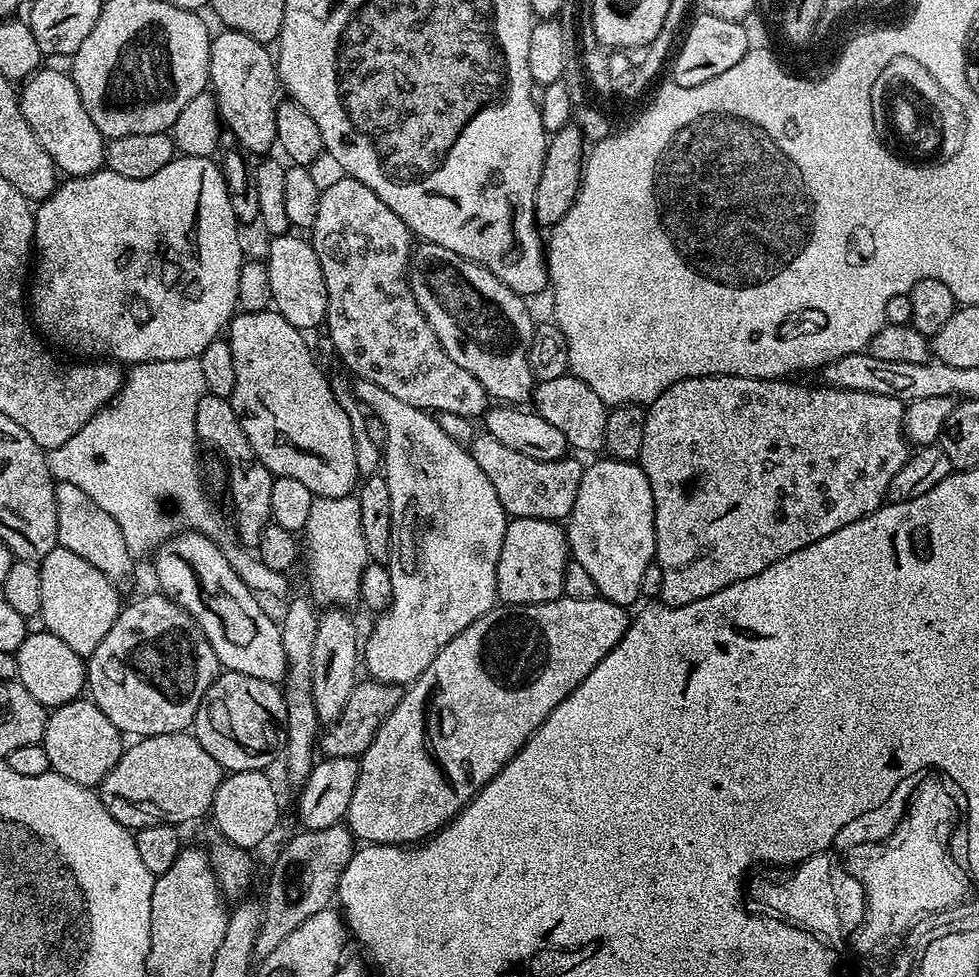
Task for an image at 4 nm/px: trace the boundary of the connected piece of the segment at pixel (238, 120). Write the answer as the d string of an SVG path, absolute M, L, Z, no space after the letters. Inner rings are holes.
M220 30L212 36L212 49L210 50L210 66L208 78L210 91L216 98L216 108L220 112L220 118L225 129L232 131L232 136L237 140L239 147L245 153L256 158L264 158L269 155L271 148L277 147L276 127L274 126L274 114L278 103L278 73L273 53L269 51L259 40L250 38L241 32Z

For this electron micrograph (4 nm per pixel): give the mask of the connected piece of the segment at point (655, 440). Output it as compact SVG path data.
M741 376L686 378L682 382L674 382L674 386L658 394L658 398L647 405L644 413L646 426L642 430L642 450L638 463L654 494L654 562L662 570L659 599L667 607L686 606L690 602L710 598L710 594L718 594L718 590L726 590L726 586L742 582L742 578L754 578L754 574L762 574L766 566L774 566L774 562L786 558L786 554L794 554L794 550L802 550L818 542L818 538L826 538L826 534L834 534L834 530L842 530L842 526L858 522L858 518L868 516L885 503L890 482L894 482L894 474L902 470L910 455L908 437L904 434L905 401L890 398L886 394L827 386L815 388L812 384L795 384L794 381L792 378L755 380Z

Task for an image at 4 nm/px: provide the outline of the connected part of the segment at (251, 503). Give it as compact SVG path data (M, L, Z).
M205 394L198 402L196 438L201 445L209 444L214 451L220 452L224 459L228 467L228 492L232 495L232 516L236 519L239 543L245 549L255 549L262 538L262 530L272 519L270 494L274 477L271 470L254 454L229 397Z

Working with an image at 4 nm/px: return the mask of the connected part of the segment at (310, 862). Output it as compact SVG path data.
M343 823L321 832L307 830L297 831L297 836L280 852L280 861L273 866L272 872L280 876L291 864L296 864L296 884L300 887L297 900L279 900L276 896L268 896L262 900L260 929L252 947L252 955L257 961L264 960L293 930L298 930L310 914L318 914L318 910L329 907L336 896L336 887L340 885L342 870L350 862L354 851L354 837Z

